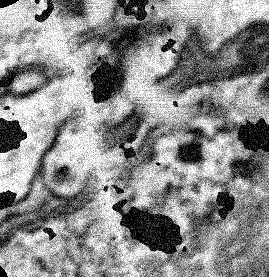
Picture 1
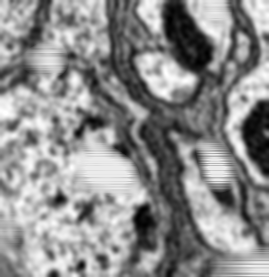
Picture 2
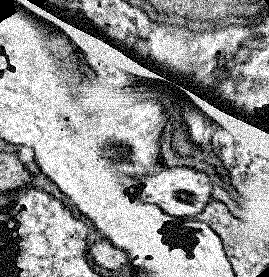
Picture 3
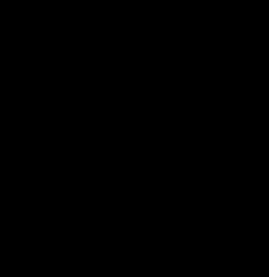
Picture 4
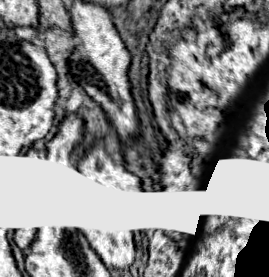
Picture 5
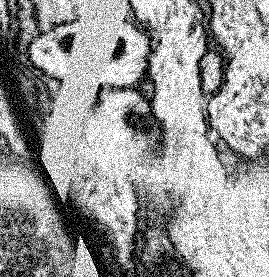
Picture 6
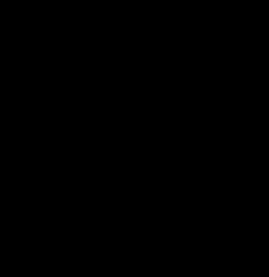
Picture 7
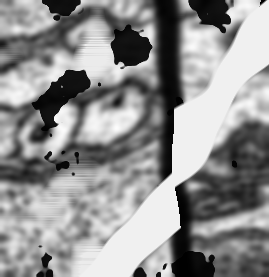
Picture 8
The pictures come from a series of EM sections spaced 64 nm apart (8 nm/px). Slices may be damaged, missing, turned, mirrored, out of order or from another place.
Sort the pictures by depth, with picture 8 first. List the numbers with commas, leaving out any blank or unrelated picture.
8, 6, 3, 1, 5, 2

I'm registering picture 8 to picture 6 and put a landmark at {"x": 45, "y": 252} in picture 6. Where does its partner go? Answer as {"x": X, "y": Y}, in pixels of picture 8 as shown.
{"x": 231, "y": 271}

